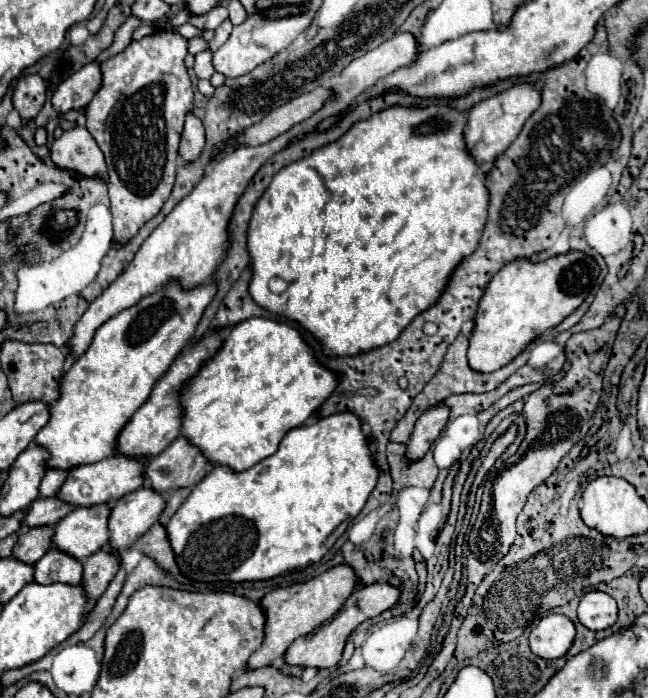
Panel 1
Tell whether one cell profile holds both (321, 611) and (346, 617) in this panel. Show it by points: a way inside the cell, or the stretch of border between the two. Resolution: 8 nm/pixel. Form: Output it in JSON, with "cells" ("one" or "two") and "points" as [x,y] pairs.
{"cells":"two","points":[[305,634],[310,634],[321,624],[333,619],[333,616],[341,610],[343,604],[347,602],[353,591]]}

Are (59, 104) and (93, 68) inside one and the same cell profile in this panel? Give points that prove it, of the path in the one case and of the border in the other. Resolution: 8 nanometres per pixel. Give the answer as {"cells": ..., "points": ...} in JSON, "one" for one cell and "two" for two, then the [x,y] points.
{"cells":"one","points":[[65,89]]}

